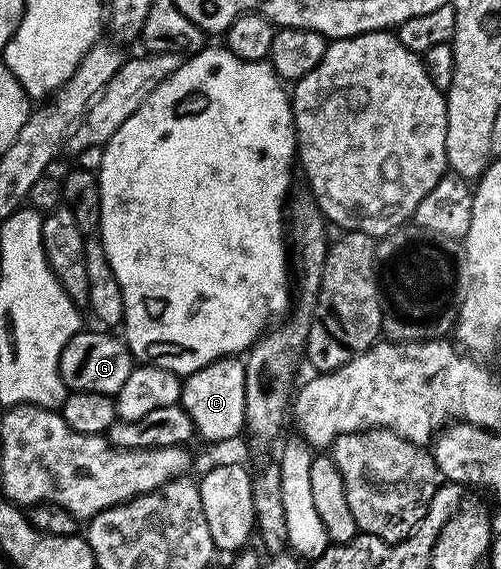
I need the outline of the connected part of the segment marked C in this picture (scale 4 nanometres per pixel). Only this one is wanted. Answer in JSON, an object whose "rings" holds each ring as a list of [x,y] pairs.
{"rings":[[[240,358],[217,359],[203,369],[184,376],[181,401],[197,435],[209,443],[225,443],[245,430],[245,364]]]}

